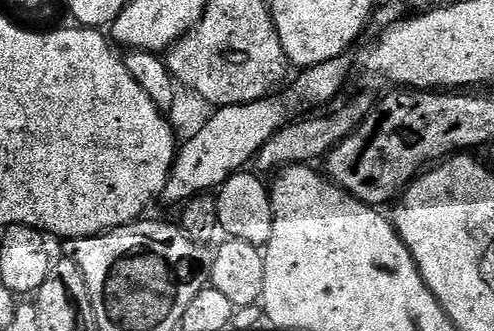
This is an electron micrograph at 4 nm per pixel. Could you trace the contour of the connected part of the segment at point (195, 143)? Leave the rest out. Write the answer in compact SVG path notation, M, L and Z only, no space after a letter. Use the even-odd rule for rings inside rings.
M340 55L323 65L304 68L298 74L301 76L293 84L290 82L280 94L274 93L249 104L216 108L203 129L195 137L180 144L169 180L160 198L164 202L184 205L197 195L219 189L238 171L248 168L254 162L259 149L263 149L263 145L267 145L267 141L271 141L271 137L275 137L279 129L314 109L324 108L321 107L324 103L331 102L344 89L345 82L349 79L347 60L345 55Z

